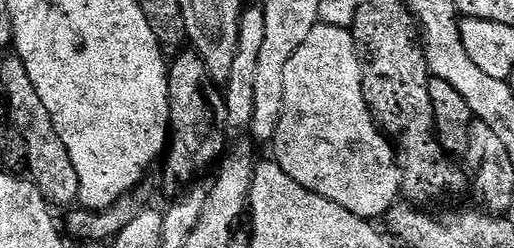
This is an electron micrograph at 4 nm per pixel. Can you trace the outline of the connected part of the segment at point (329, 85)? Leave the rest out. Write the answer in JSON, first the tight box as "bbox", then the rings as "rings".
{"bbox":[271,22,403,221],"rings":[[[318,22],[317,27],[311,29],[310,35],[303,40],[303,45],[299,45],[299,49],[295,49],[295,53],[291,53],[291,61],[287,61],[287,69],[283,69],[283,105],[285,108],[281,114],[279,129],[271,140],[272,158],[283,169],[283,173],[287,173],[287,177],[299,181],[299,185],[303,185],[303,189],[311,189],[311,193],[325,195],[331,201],[335,201],[335,205],[343,205],[343,209],[347,209],[347,213],[355,213],[355,217],[377,221],[380,215],[381,218],[388,216],[389,211],[392,207],[397,206],[403,195],[401,164],[397,162],[394,144],[390,142],[385,132],[377,126],[377,120],[369,111],[369,106],[365,100],[365,78],[361,72],[361,62],[357,56],[353,32],[350,28],[337,28],[335,25]]]}

